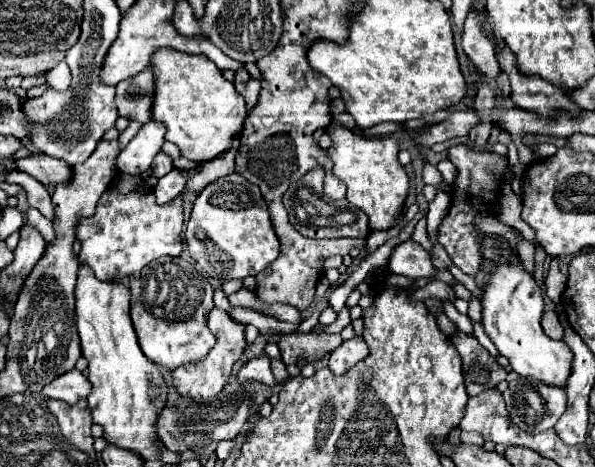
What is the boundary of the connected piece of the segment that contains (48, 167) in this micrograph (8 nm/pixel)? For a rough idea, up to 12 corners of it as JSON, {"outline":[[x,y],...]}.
{"outline":[[47,154],[17,160],[17,170],[47,188],[69,184],[73,170]]}

